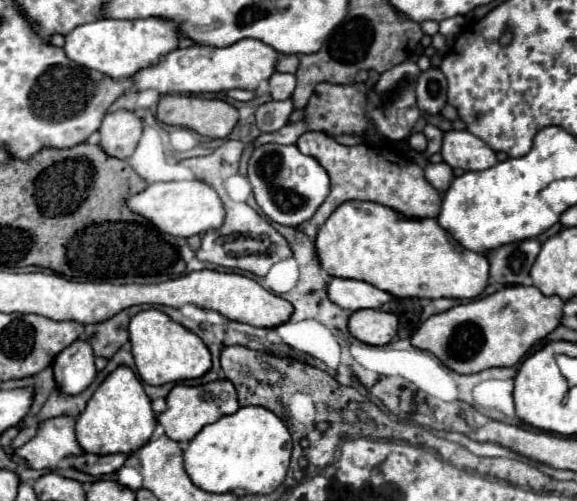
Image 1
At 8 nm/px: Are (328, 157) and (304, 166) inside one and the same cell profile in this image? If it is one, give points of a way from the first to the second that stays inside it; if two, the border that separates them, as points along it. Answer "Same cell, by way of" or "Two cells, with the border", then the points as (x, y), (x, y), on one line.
Two cells, with the border (296, 144), (303, 154), (316, 158), (319, 164), (325, 168), (330, 178), (329, 195), (319, 206), (310, 222)

